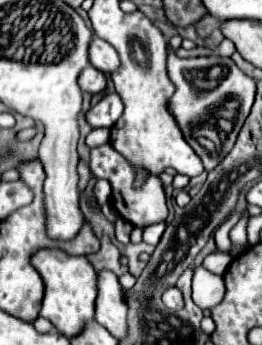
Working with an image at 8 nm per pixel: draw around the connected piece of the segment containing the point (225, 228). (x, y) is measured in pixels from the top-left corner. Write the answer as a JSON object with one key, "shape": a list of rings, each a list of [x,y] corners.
{"shape":[[[239,212],[231,214],[231,218],[229,218],[227,222],[223,222],[223,226],[219,226],[219,230],[215,232],[215,242],[217,242],[217,250],[219,250],[219,252],[229,254],[229,250],[231,250],[229,230],[233,228],[233,224],[237,224],[237,220],[239,220],[239,218],[241,218],[241,216],[239,216]]]}

